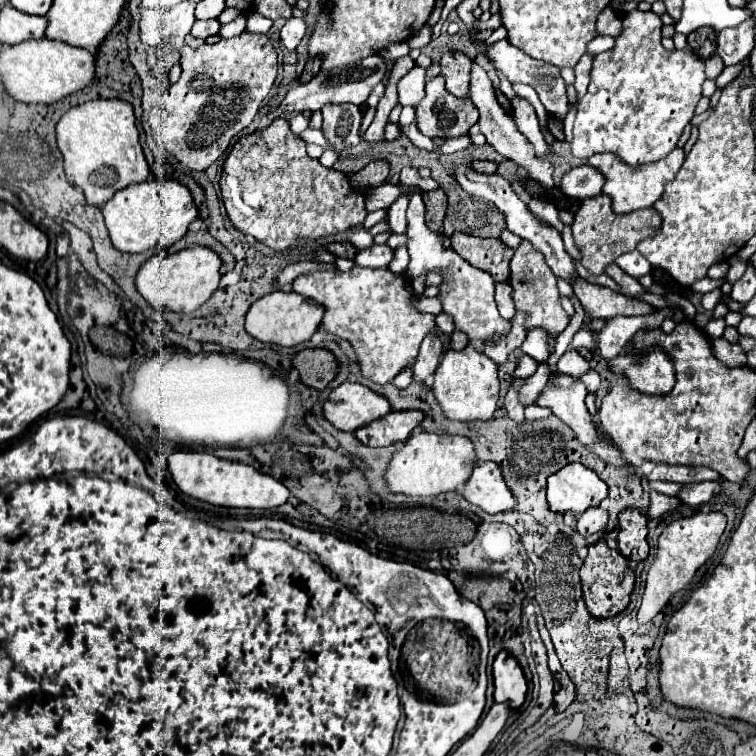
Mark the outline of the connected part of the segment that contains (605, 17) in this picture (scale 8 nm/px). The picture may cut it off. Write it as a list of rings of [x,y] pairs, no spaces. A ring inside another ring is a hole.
[[[607,7],[599,15],[596,22],[596,30],[599,35],[611,37],[618,36],[622,31],[621,18],[611,8]]]

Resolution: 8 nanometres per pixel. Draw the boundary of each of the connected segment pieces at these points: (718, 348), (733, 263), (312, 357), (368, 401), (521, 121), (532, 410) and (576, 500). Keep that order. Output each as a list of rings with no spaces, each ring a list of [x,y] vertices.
[[[714,339],[714,357],[726,363],[726,367],[746,367],[746,353],[742,351],[740,345],[728,343],[726,339]]]
[[[730,259],[730,271],[728,271],[726,279],[728,279],[730,283],[734,283],[734,281],[738,281],[738,279],[744,275],[744,271],[746,271],[746,263],[742,263],[742,261],[738,261],[738,259]]]
[[[304,349],[292,357],[292,367],[300,373],[300,381],[312,389],[326,389],[336,375],[336,361],[330,351]]]
[[[344,381],[330,391],[330,397],[338,403],[324,403],[322,415],[340,431],[356,431],[358,427],[390,413],[390,403],[360,383]]]
[[[514,95],[510,99],[510,103],[512,103],[512,119],[514,119],[518,131],[528,137],[528,141],[536,149],[536,155],[544,157],[548,153],[548,143],[544,141],[544,135],[542,135],[542,131],[538,127],[538,117],[536,117],[534,107],[526,99],[522,99],[518,95]]]
[[[532,404],[525,408],[524,414],[525,419],[533,421],[536,419],[547,418],[552,414],[552,412],[549,408],[539,407],[536,404]]]
[[[570,463],[548,477],[546,497],[554,513],[584,513],[588,507],[598,507],[606,495],[606,483],[582,463]]]

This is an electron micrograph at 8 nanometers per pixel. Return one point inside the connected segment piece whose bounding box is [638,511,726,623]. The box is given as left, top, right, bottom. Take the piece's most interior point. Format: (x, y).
(686, 544)

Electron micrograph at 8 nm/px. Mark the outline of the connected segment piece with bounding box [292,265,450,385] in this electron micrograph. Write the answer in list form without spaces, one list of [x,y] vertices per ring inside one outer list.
[[[354,265],[350,271],[316,271],[296,277],[292,291],[324,307],[322,327],[354,347],[362,377],[378,385],[390,383],[402,369],[416,361],[426,335],[438,335],[444,351],[450,349],[450,335],[436,327],[434,315],[422,313],[412,305],[414,291],[406,275],[394,275],[388,267],[364,269]]]

